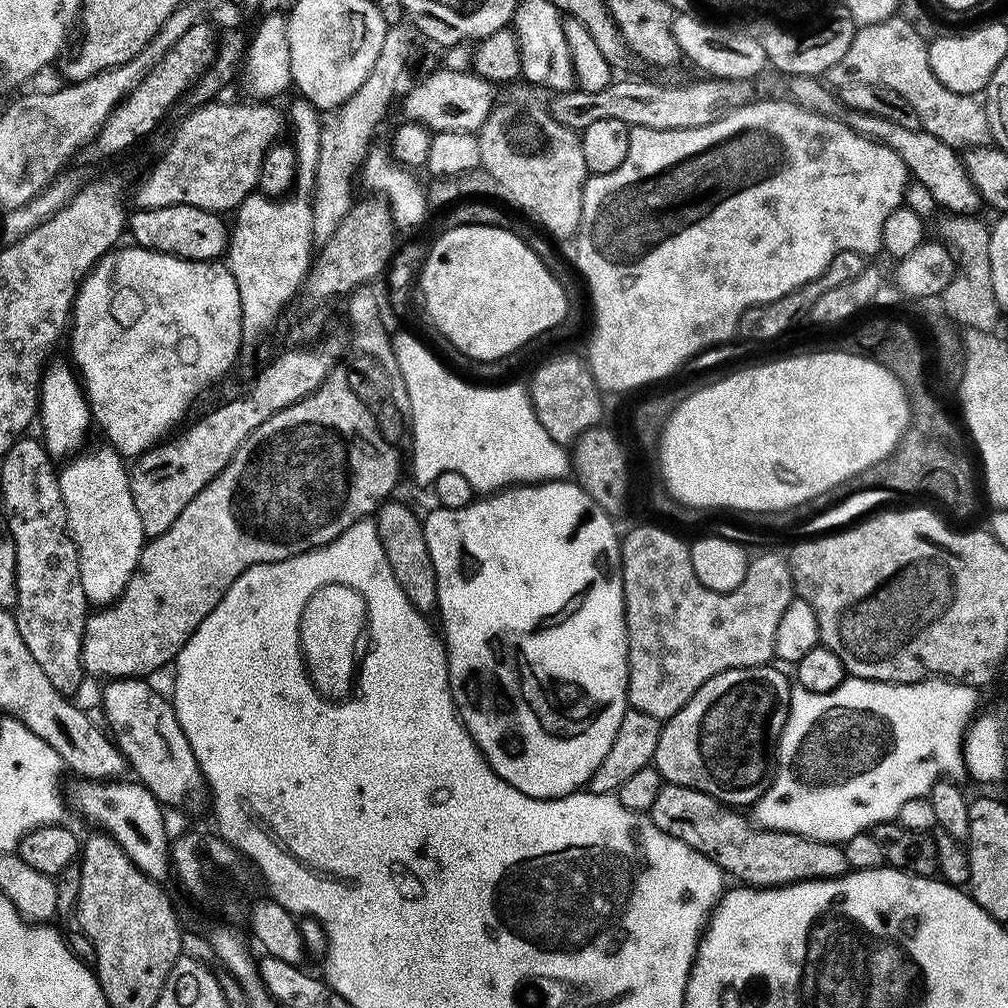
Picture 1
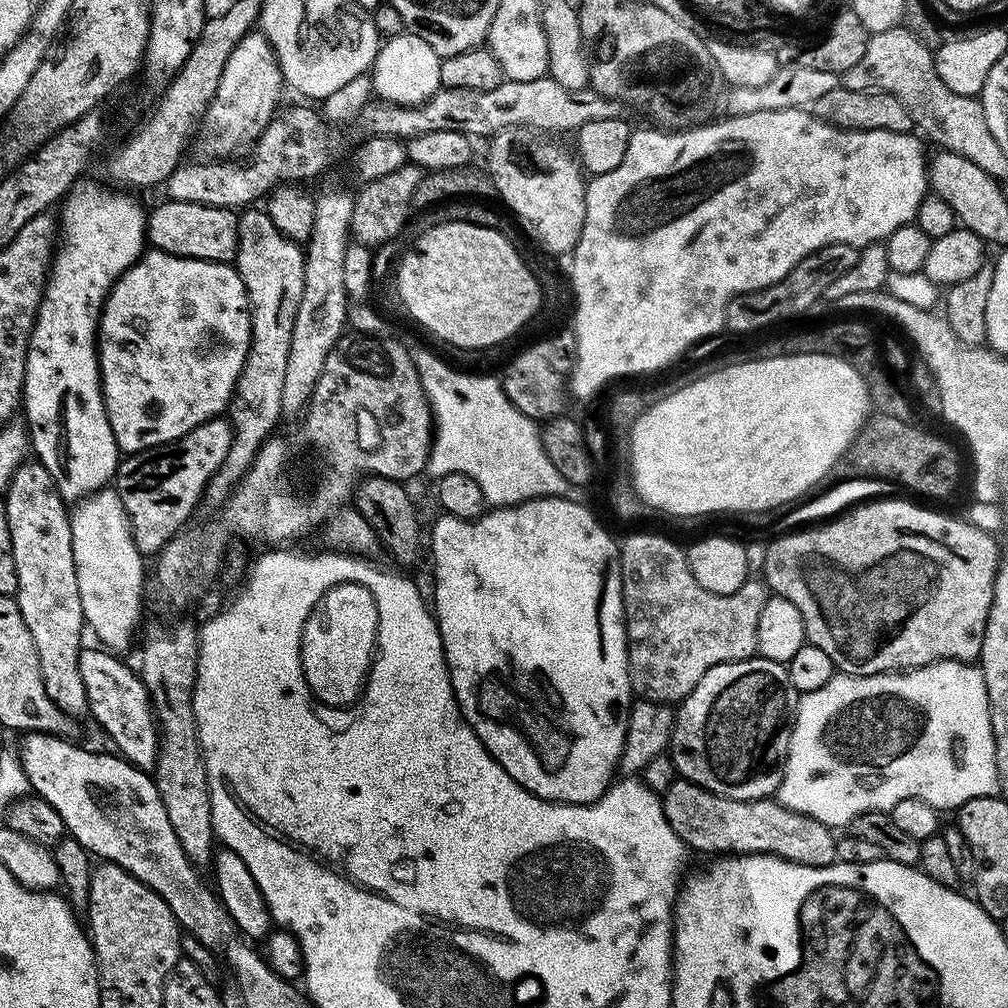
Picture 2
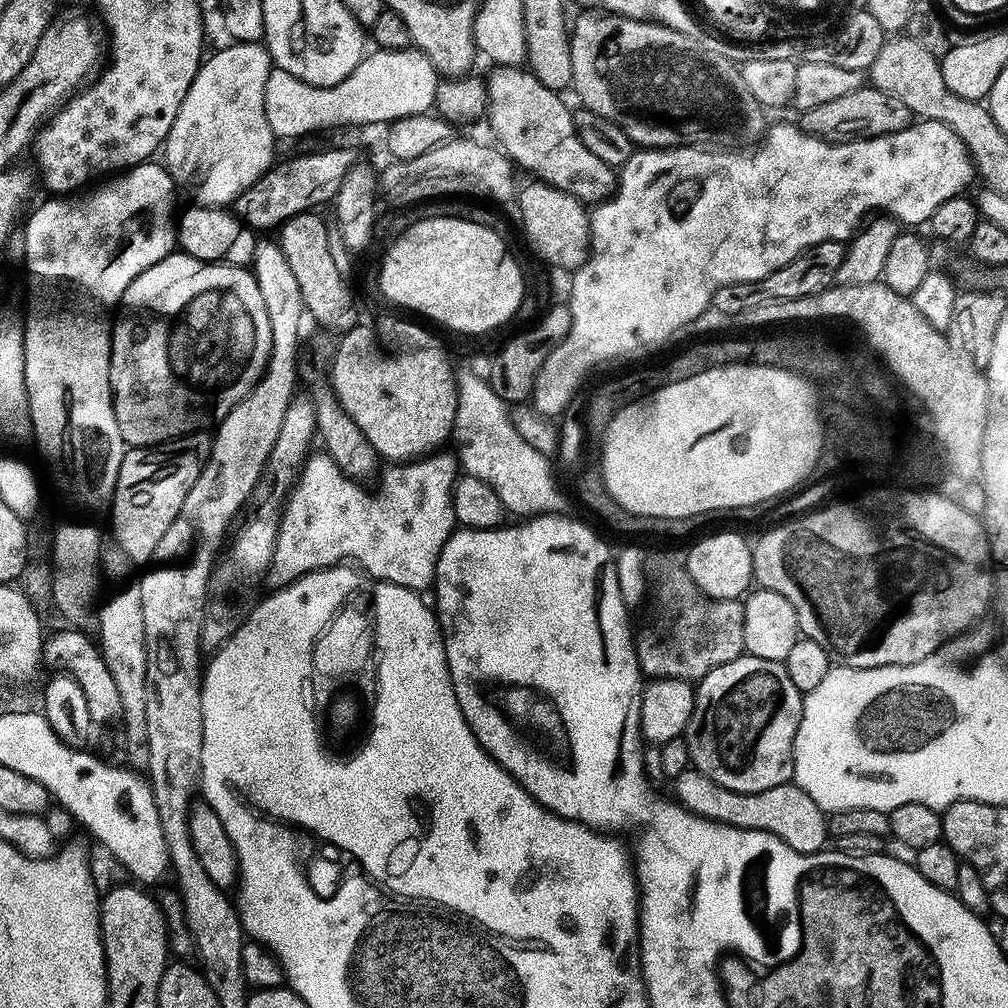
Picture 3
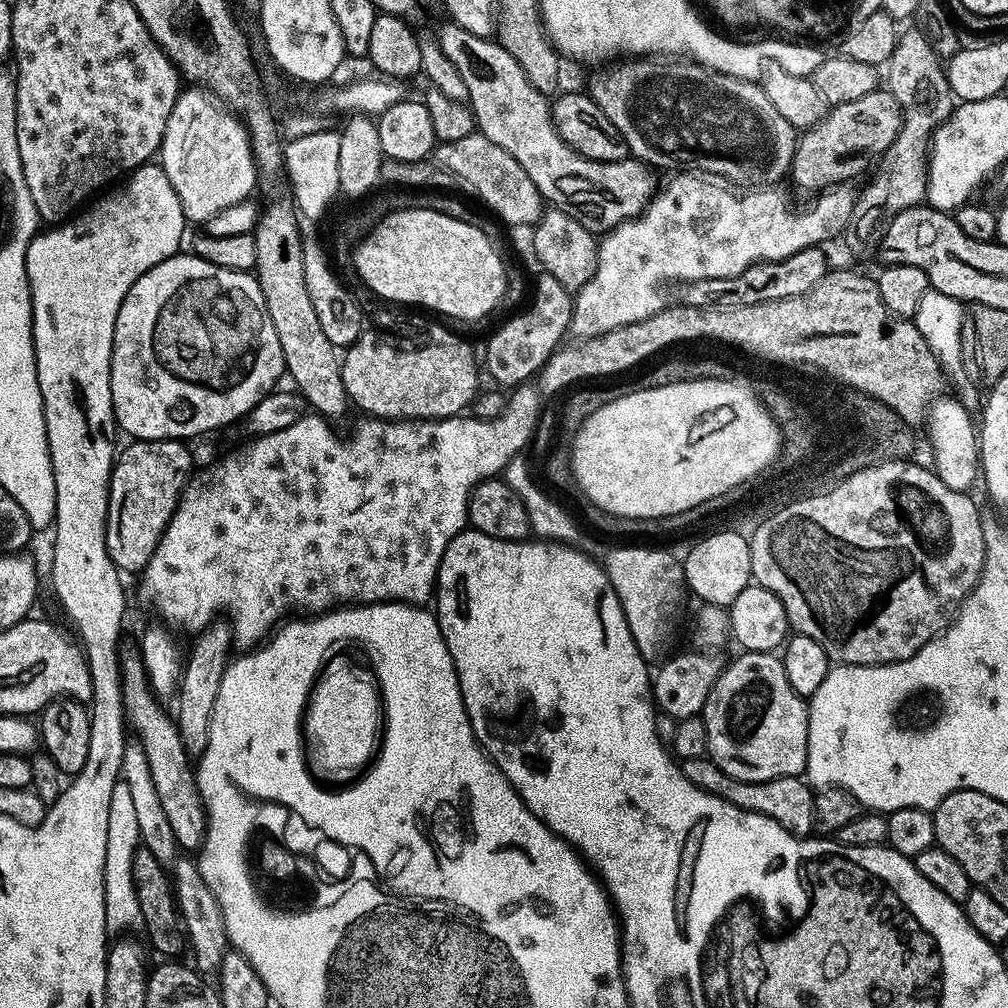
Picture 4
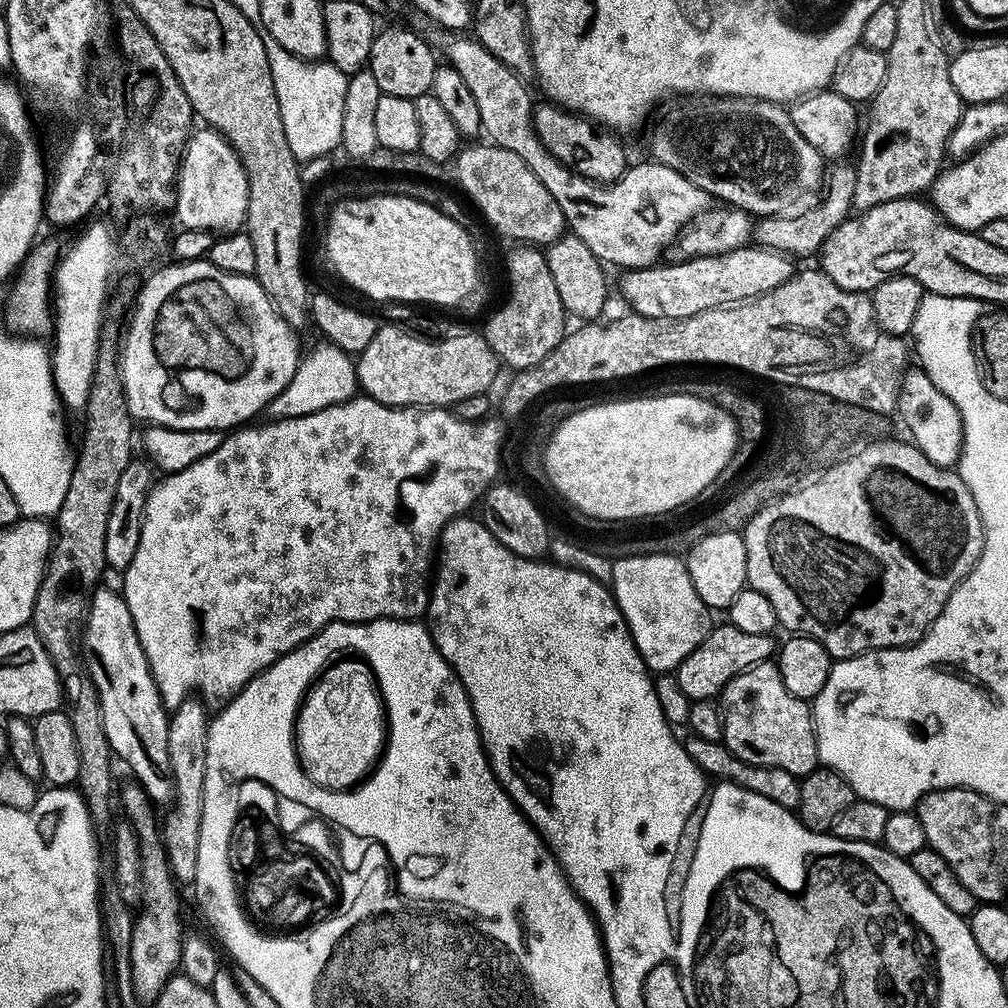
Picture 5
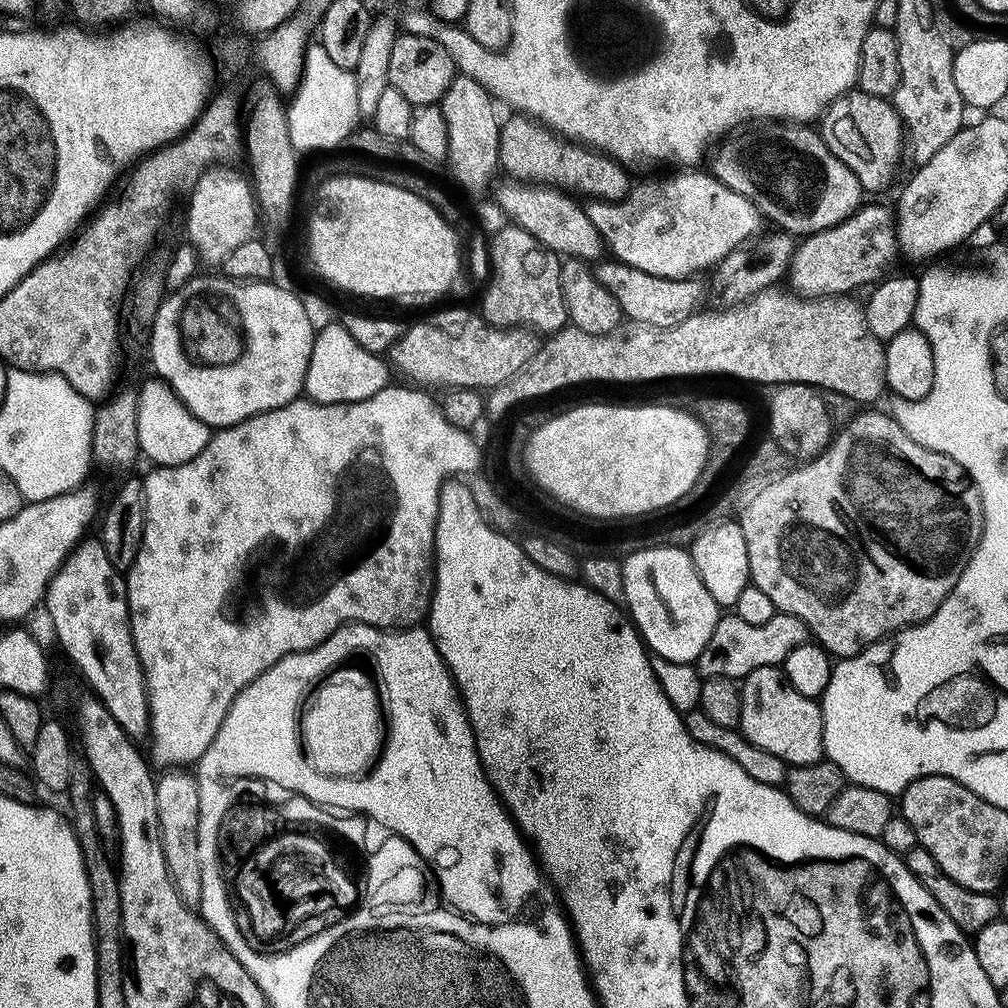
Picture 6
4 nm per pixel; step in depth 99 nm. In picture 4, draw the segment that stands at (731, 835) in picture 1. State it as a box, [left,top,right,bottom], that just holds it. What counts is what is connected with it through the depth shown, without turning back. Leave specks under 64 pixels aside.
[683,758,816,838]

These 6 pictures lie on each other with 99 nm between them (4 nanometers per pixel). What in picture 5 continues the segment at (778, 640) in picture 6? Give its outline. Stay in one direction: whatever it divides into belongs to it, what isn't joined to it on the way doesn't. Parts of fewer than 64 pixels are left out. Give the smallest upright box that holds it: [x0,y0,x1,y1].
[674,622,778,702]

